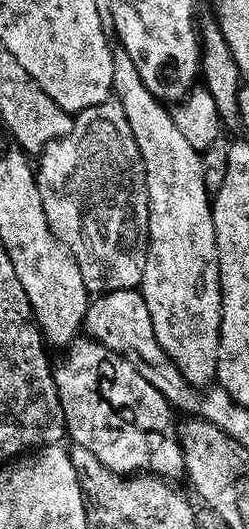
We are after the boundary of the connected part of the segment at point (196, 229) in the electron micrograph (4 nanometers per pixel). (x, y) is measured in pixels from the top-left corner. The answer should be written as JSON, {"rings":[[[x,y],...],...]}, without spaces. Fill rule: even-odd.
{"rings":[[[123,47],[113,52],[112,86],[116,103],[122,106],[136,145],[139,146],[149,198],[149,248],[140,291],[151,310],[148,323],[155,330],[159,346],[175,362],[185,381],[194,390],[205,390],[217,378],[217,350],[221,341],[221,267],[218,266],[218,246],[210,193],[206,190],[206,172],[202,153],[191,146],[180,133],[170,109],[157,100],[142,82],[139,70]]]}

